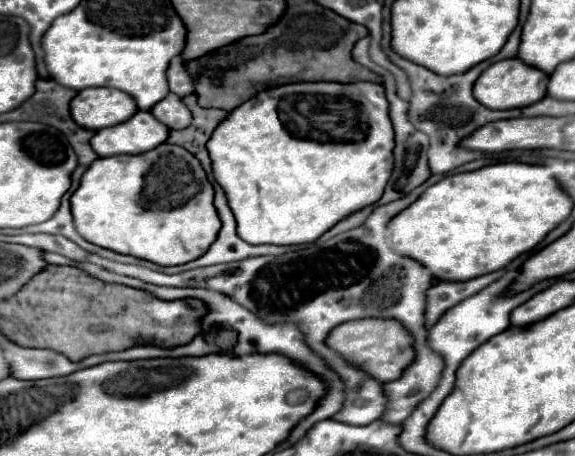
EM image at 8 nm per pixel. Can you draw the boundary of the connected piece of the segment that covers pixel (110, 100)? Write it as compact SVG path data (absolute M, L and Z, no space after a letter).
M87 88L71 100L73 120L93 132L127 122L135 112L135 100L115 88Z

